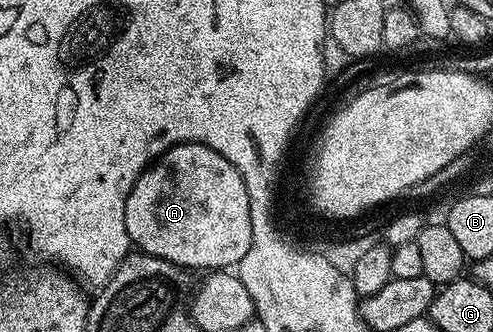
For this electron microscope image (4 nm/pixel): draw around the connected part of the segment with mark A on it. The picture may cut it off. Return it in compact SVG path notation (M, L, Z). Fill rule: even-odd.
M200 143L174 145L145 169L126 200L124 223L131 242L141 252L181 265L187 271L229 270L237 267L252 247L252 219L244 179L224 155Z

